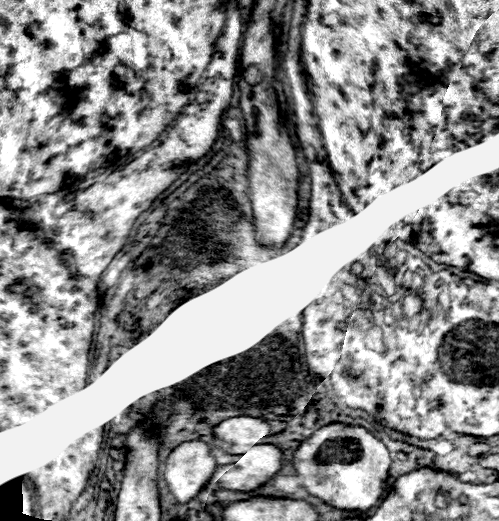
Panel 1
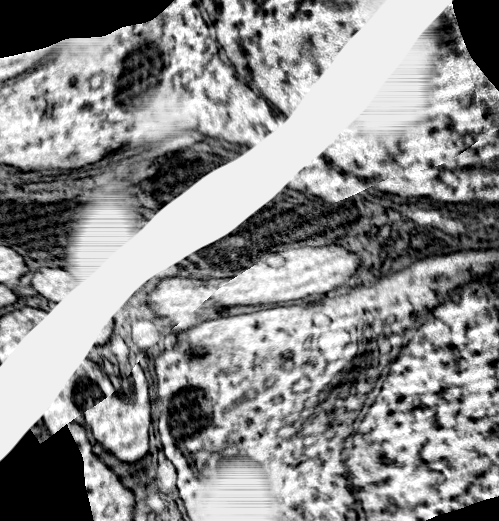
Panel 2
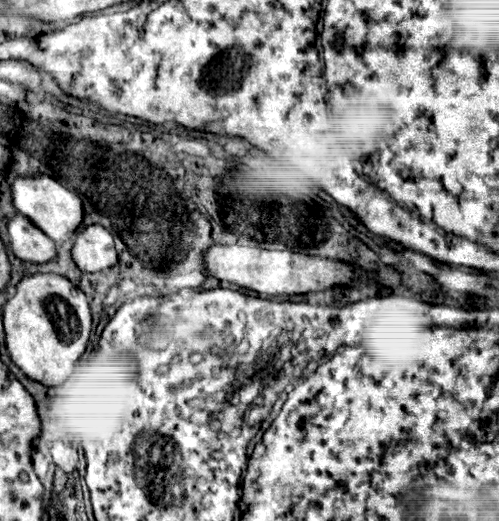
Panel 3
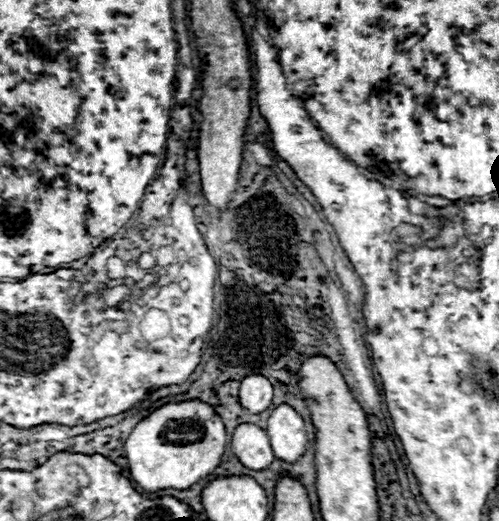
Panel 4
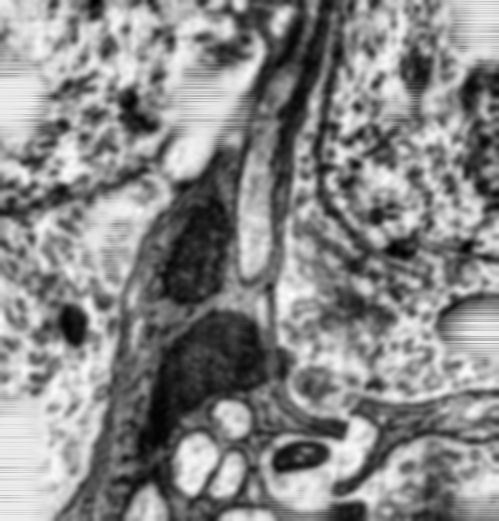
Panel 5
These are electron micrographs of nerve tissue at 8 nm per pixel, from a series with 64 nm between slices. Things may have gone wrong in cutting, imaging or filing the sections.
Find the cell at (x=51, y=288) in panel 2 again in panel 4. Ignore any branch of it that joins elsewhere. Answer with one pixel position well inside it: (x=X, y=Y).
(x=254, y=393)

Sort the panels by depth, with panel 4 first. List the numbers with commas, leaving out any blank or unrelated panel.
4, 1, 5, 3, 2

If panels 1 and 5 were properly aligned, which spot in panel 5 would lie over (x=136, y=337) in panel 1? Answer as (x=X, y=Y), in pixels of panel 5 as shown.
(x=159, y=361)

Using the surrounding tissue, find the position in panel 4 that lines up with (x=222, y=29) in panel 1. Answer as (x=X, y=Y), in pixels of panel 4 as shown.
(x=268, y=38)

